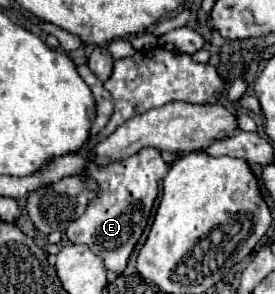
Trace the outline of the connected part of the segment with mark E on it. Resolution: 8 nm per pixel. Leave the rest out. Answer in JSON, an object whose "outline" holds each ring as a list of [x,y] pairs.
{"outline":[[[143,147],[143,151],[137,151],[127,159],[111,161],[107,165],[97,165],[95,159],[97,157],[93,153],[87,155],[87,165],[79,177],[95,181],[99,195],[91,199],[85,213],[67,227],[67,237],[71,243],[83,243],[99,255],[107,271],[123,273],[147,227],[151,207],[159,195],[159,181],[167,175],[169,165],[161,159],[161,153],[155,151],[155,147]]]}

